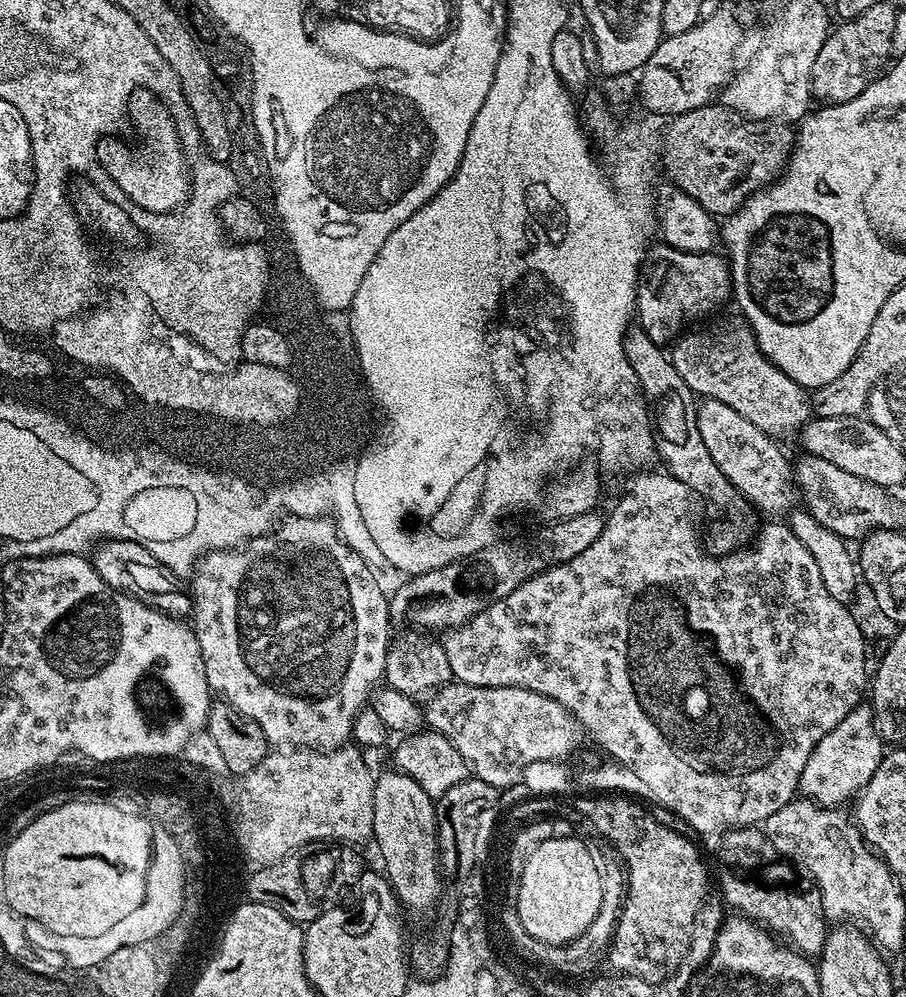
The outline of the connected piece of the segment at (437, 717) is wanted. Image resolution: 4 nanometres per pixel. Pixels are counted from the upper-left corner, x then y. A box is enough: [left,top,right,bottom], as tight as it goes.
[425,681,584,790]

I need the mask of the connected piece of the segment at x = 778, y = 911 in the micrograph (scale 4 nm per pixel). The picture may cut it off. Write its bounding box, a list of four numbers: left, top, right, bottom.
[718,868,830,958]

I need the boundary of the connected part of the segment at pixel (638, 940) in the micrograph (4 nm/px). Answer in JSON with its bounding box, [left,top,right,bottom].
[576,794,708,980]

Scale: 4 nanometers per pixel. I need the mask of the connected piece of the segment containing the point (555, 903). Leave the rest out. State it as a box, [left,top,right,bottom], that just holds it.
[517,834,602,944]

